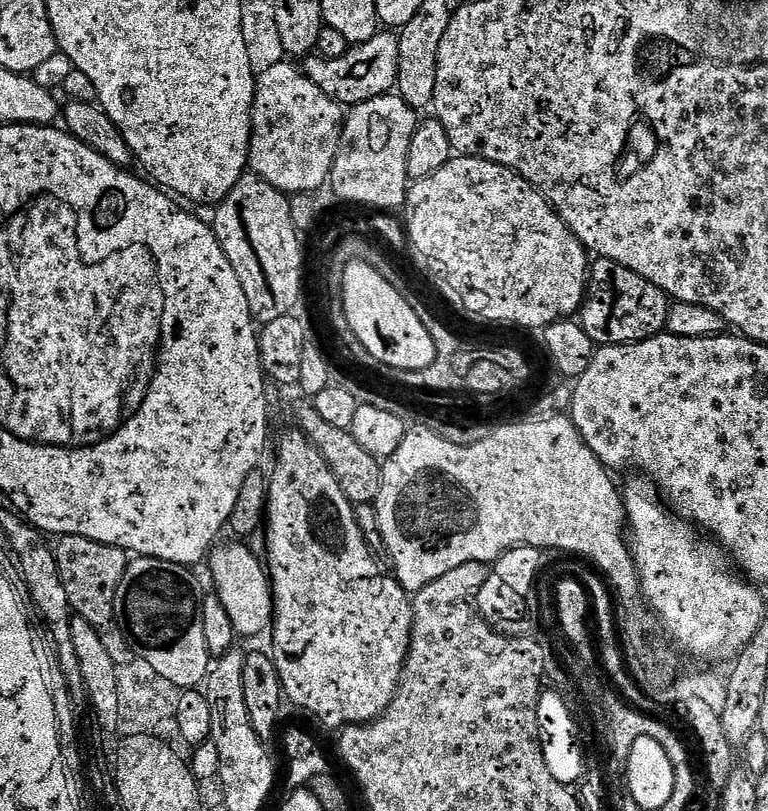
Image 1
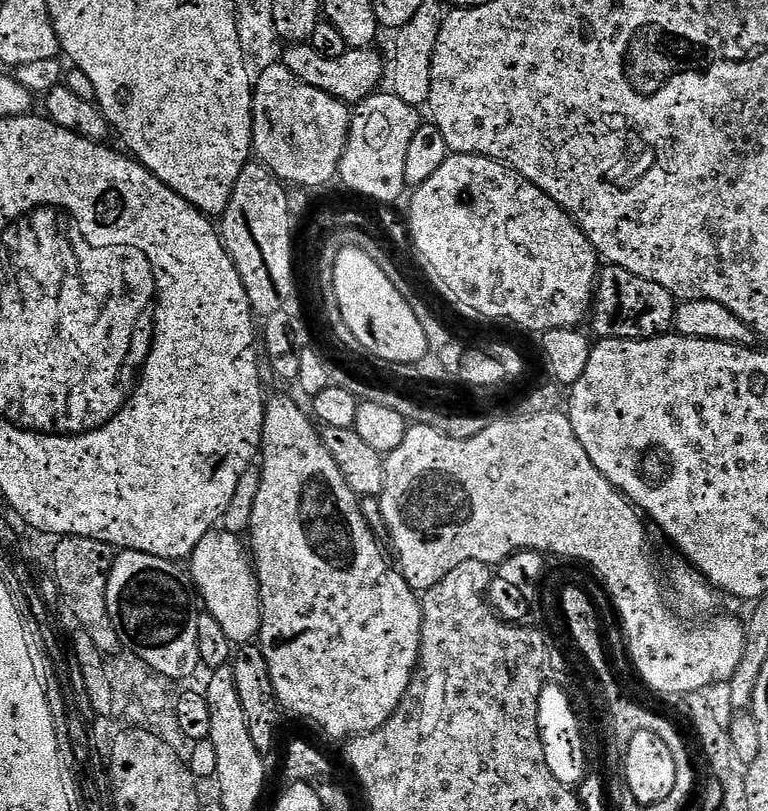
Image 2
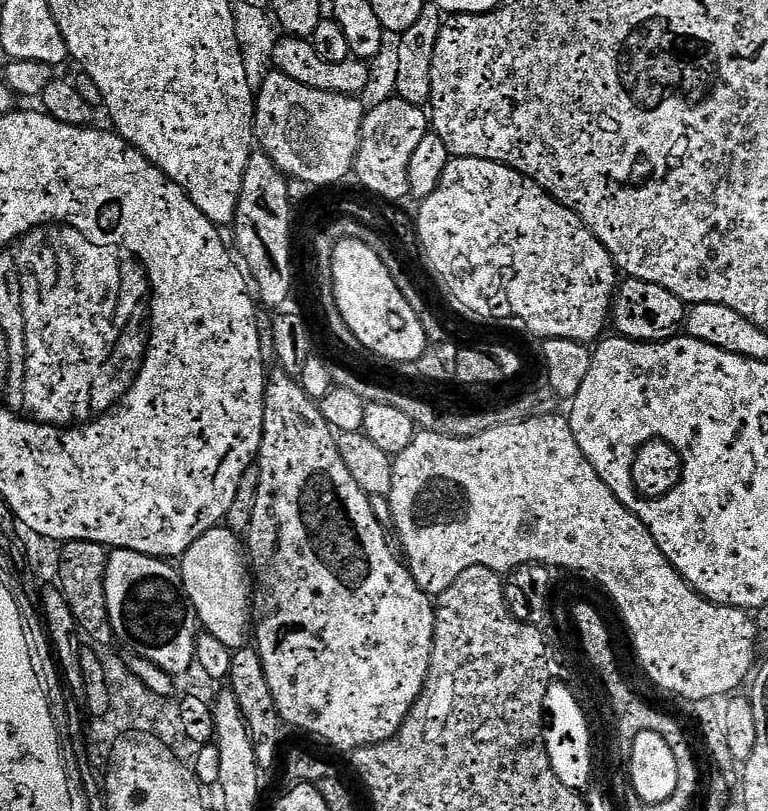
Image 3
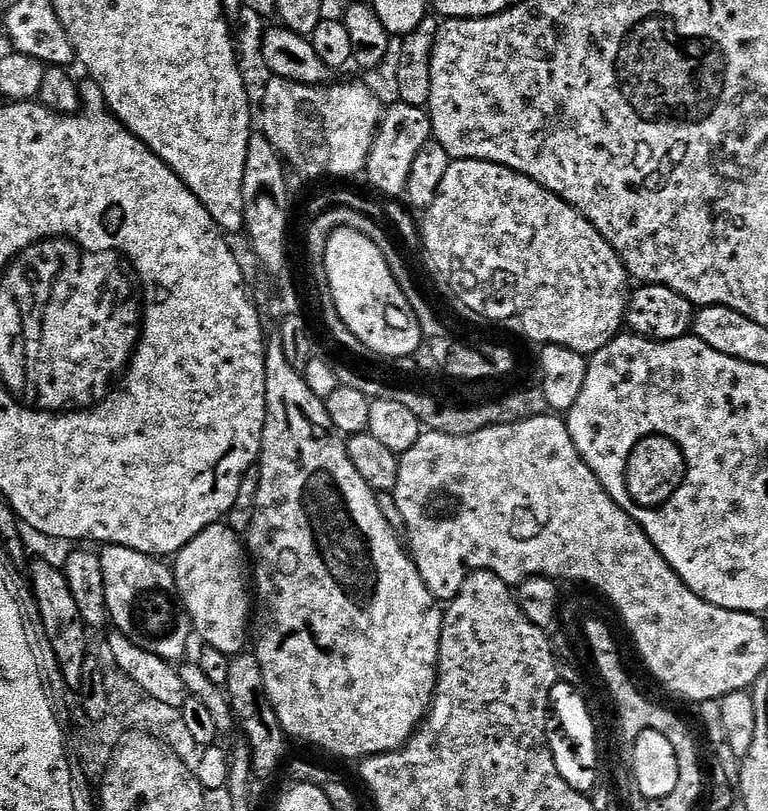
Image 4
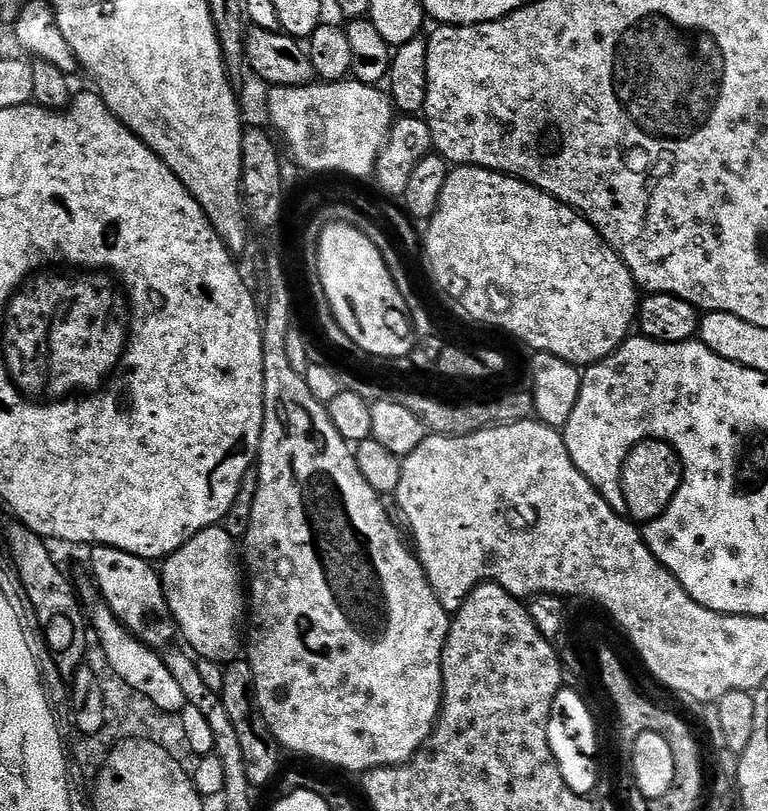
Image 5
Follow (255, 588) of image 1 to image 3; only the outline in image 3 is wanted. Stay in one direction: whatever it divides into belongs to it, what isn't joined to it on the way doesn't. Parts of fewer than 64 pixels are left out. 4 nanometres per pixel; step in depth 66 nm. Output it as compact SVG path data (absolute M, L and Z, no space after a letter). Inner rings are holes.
M226 526L206 530L179 557L178 571L199 627L231 650L245 647L254 628L254 584L241 537Z

